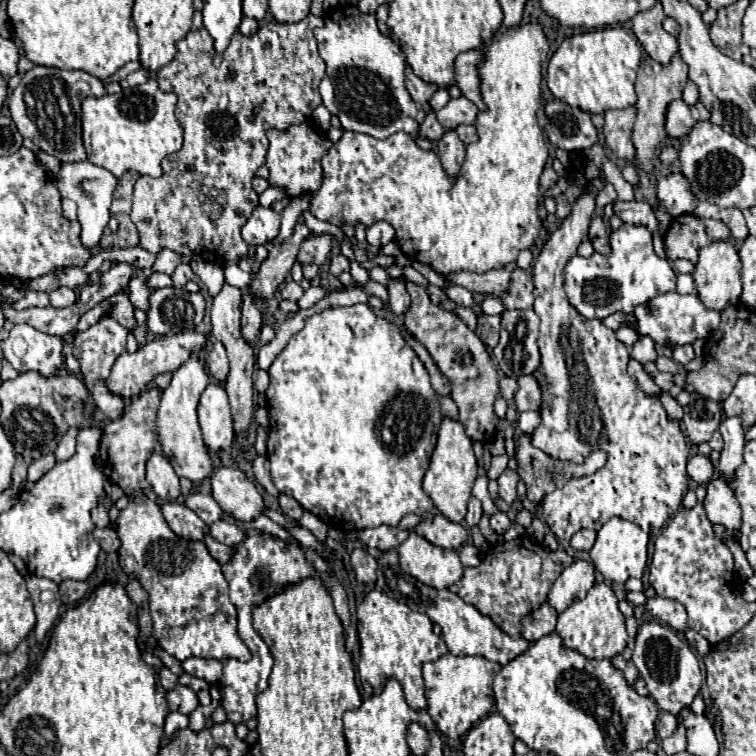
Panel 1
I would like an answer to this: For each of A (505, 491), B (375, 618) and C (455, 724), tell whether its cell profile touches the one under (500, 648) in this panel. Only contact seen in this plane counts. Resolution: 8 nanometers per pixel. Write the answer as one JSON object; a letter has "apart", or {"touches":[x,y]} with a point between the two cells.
{"A":"apart","B":{"touches":[405,604]},"C":{"touches":[476,655]}}

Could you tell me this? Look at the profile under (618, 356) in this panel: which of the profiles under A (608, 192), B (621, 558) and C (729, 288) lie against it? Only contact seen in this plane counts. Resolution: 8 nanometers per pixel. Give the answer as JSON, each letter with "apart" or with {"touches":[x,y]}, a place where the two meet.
{"A":{"touches":[597,195]},"B":{"touches":[628,521]},"C":"apart"}

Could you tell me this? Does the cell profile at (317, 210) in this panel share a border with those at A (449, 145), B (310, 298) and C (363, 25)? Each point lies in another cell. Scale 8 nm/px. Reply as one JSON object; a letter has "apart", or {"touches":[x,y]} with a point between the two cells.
{"A":{"touches":[442,164]},"B":"apart","C":{"touches":[378,138]}}

